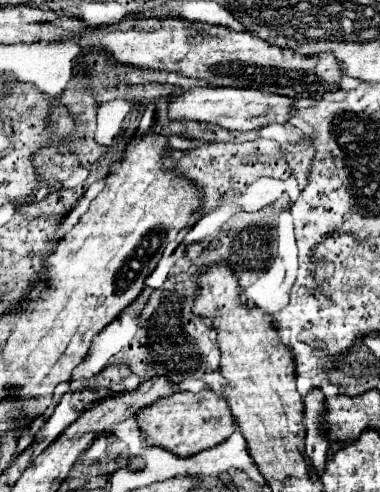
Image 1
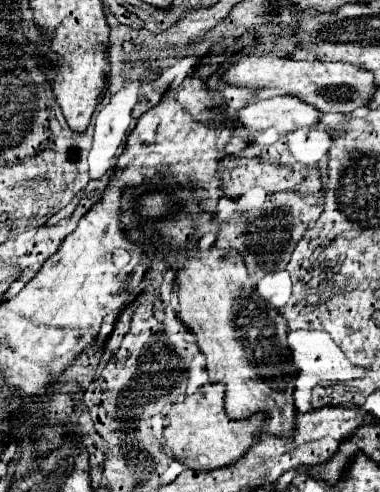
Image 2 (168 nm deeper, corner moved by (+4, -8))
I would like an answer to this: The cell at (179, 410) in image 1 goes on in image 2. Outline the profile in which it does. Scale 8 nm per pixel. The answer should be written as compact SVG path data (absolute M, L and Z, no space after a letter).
M204 384L198 392L186 396L184 402L172 404L168 420L170 424L162 430L162 440L174 460L192 470L212 470L236 462L236 458L254 444L254 436L262 426L262 416L252 416L248 420L230 420L226 416L222 384Z

